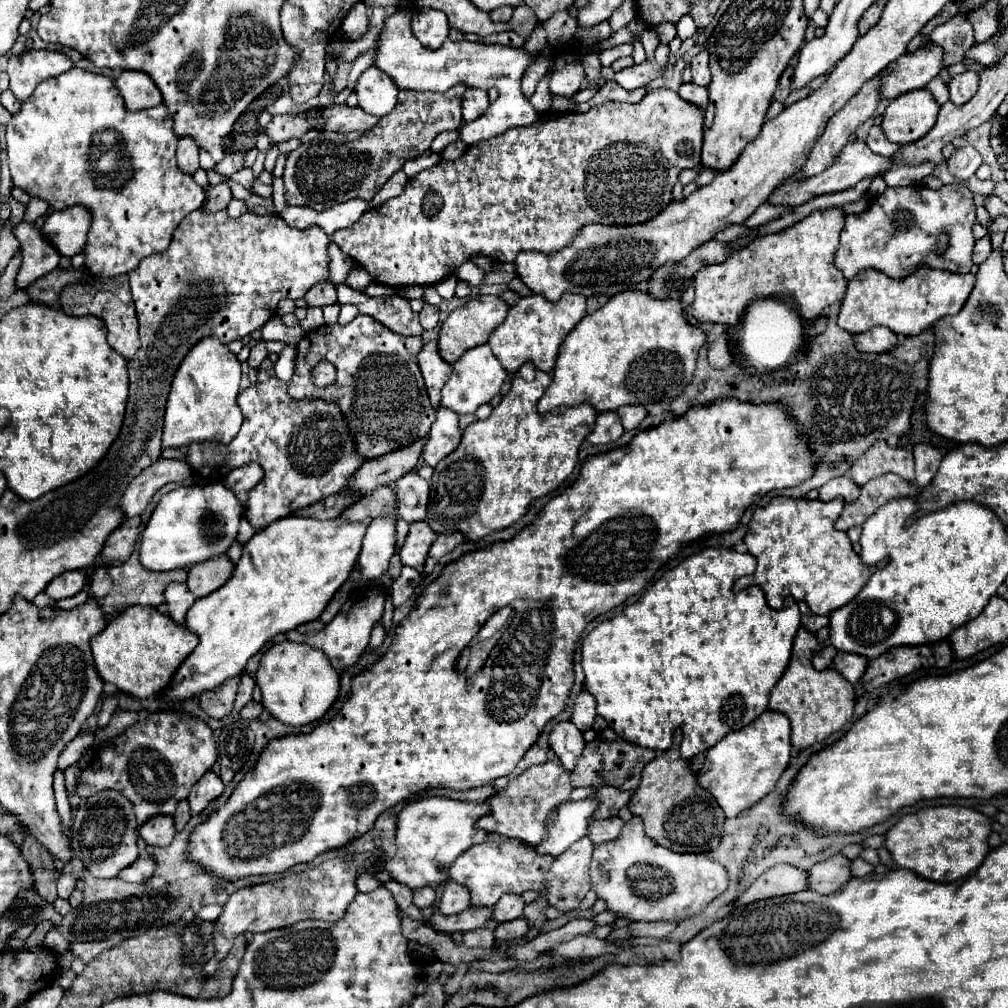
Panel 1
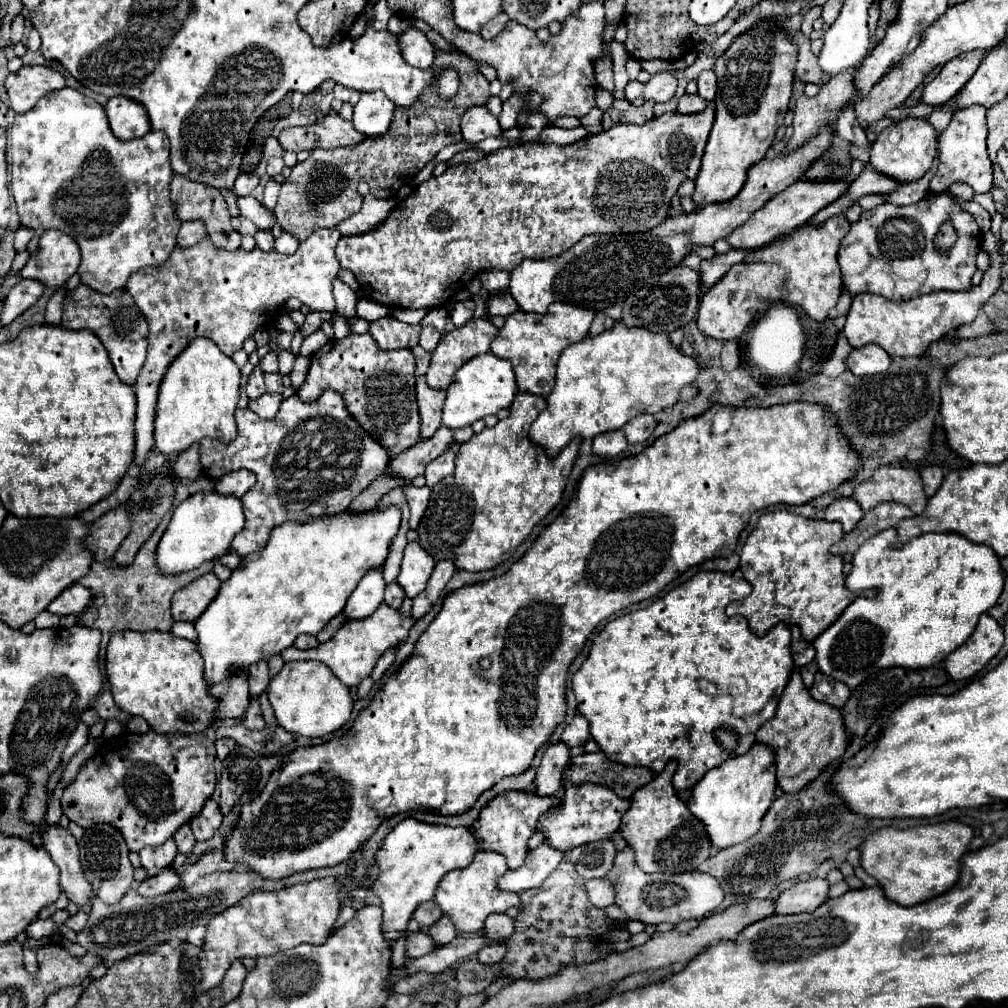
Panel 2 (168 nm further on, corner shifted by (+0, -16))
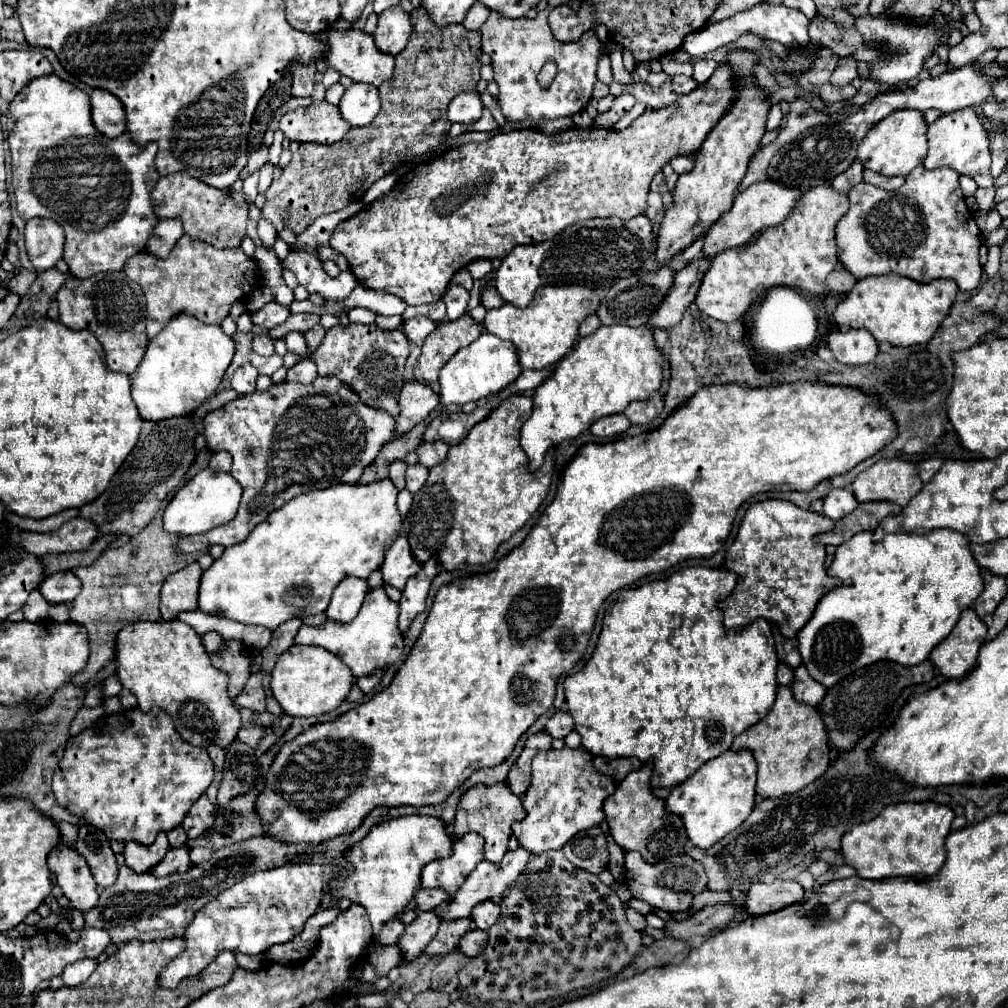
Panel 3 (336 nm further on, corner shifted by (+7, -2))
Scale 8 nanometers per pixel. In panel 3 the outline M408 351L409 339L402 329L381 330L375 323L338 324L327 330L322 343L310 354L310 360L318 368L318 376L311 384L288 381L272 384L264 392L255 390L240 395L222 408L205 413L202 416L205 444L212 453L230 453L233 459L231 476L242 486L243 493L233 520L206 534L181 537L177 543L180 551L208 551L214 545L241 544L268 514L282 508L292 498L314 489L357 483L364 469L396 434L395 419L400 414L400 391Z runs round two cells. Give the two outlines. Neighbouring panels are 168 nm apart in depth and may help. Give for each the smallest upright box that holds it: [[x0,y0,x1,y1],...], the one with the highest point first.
[[310,323,409,418],[180,376,395,551]]

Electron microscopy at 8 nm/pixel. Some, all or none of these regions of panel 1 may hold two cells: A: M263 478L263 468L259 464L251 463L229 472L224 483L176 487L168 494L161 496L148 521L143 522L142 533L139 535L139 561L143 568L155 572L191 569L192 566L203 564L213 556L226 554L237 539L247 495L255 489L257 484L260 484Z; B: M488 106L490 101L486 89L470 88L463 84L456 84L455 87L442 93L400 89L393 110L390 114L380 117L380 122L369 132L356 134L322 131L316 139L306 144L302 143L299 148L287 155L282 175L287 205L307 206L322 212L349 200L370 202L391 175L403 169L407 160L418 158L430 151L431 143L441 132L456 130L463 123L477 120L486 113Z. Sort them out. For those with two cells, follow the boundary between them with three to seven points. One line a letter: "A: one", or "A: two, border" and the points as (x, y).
A: two, border (223, 484), (234, 494), (244, 504)
B: two, border (467, 87), (461, 98), (461, 117), (464, 122)

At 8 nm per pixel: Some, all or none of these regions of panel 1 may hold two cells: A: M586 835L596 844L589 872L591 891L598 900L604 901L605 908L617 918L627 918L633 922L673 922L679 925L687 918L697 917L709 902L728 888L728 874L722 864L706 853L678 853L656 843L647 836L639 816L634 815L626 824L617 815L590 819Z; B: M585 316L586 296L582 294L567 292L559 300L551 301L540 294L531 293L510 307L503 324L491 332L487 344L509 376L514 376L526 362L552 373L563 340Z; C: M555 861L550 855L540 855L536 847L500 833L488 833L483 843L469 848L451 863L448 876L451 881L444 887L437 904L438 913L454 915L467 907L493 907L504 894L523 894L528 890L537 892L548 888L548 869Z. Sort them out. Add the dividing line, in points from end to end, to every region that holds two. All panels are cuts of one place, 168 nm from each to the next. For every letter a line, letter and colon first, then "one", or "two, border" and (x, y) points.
A: two, border (625, 824), (614, 839), (596, 845)
B: one
C: two, border (451, 881), (460, 883), (467, 889), (470, 906)

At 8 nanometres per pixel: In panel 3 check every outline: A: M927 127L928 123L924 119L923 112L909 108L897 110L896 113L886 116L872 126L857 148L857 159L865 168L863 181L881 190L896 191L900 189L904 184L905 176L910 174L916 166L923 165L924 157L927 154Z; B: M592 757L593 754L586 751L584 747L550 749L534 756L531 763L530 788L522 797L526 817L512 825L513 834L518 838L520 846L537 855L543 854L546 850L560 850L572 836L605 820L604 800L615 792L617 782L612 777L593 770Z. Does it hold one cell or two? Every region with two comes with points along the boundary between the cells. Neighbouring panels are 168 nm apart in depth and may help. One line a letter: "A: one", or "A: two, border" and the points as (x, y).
A: two, border (865, 169), (867, 168), (887, 176), (902, 175), (904, 177)
B: one

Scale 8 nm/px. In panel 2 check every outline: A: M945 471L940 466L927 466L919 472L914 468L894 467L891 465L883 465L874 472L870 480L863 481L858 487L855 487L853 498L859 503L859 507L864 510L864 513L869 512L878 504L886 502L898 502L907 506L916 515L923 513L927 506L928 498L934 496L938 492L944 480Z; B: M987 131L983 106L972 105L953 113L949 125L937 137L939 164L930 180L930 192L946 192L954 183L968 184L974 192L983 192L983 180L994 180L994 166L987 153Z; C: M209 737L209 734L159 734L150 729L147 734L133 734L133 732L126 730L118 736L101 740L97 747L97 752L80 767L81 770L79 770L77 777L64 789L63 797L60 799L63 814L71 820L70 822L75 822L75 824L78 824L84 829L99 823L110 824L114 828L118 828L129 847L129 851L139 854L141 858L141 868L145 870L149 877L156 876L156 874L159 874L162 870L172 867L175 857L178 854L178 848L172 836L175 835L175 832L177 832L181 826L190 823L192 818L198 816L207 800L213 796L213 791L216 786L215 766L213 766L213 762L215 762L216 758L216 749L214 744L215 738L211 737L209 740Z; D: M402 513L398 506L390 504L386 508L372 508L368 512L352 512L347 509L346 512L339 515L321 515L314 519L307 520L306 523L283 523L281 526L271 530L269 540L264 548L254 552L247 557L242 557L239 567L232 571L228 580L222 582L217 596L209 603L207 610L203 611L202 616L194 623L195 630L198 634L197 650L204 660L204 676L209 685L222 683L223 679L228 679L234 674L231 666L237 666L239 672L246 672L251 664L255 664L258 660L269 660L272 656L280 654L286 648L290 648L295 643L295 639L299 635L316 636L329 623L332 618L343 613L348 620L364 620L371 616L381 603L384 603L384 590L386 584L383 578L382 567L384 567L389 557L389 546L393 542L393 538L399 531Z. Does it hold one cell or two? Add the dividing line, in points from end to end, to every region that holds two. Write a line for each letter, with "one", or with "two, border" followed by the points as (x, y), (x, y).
A: two, border (920, 472), (924, 494), (927, 499)
B: one
C: two, border (172, 837), (168, 837), (156, 846), (147, 845), (138, 853)
D: two, border (381, 569), (372, 568), (356, 584), (346, 599), (342, 611)

